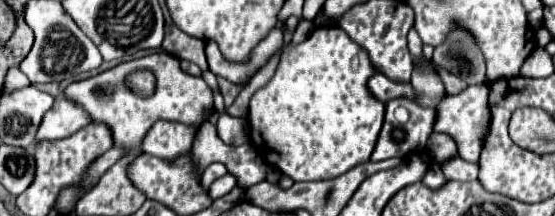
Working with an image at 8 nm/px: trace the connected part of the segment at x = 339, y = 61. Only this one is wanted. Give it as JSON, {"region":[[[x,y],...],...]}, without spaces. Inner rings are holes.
{"region":[[[274,27],[273,31],[253,49],[249,63],[231,63],[227,61],[217,43],[207,43],[207,63],[209,71],[213,71],[219,77],[225,77],[227,81],[235,85],[245,85],[267,61],[281,51],[279,65],[275,69],[275,75],[269,79],[269,83],[255,91],[251,97],[249,107],[249,139],[253,147],[263,155],[263,159],[279,169],[281,173],[289,175],[293,181],[321,181],[321,179],[333,179],[341,173],[369,161],[371,151],[375,147],[375,135],[379,135],[383,117],[385,117],[385,103],[373,97],[373,93],[367,89],[369,77],[377,73],[375,67],[371,67],[367,51],[363,51],[343,29],[339,27],[315,27],[313,33],[299,45],[299,43],[285,43],[283,31]],[[353,59],[359,59],[359,69],[353,71],[351,63]]]}

